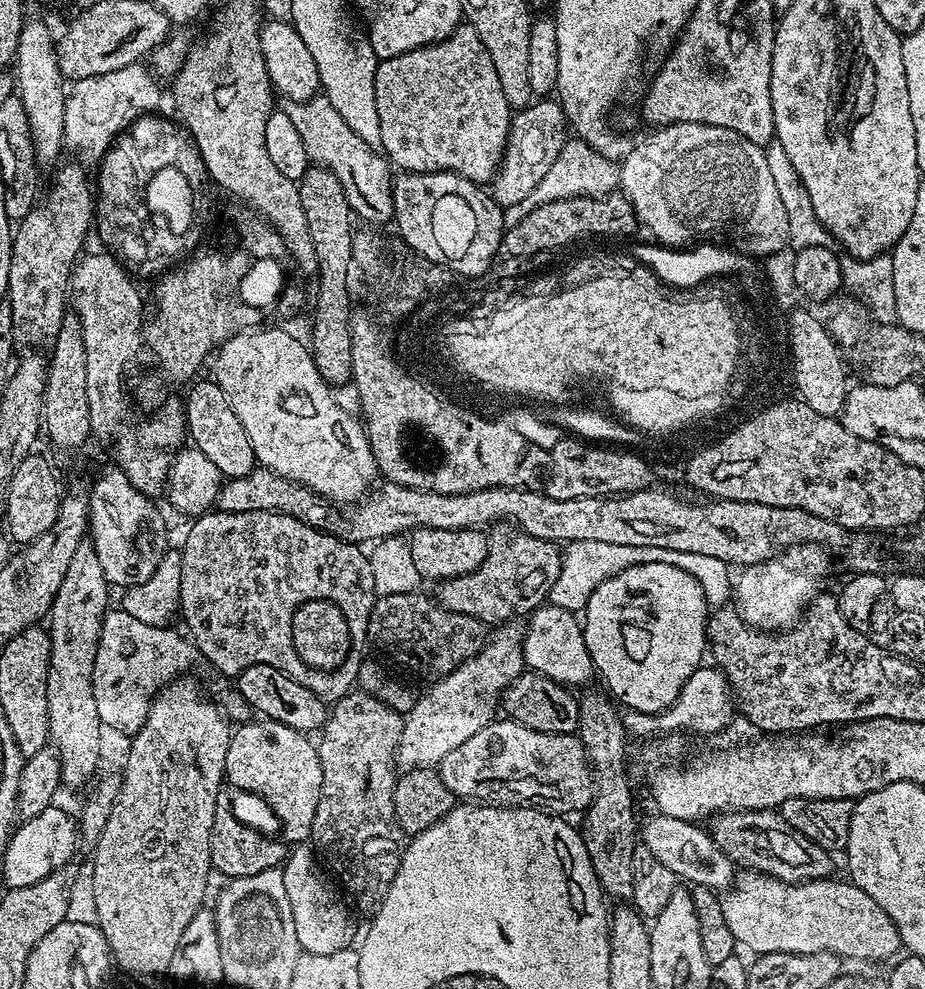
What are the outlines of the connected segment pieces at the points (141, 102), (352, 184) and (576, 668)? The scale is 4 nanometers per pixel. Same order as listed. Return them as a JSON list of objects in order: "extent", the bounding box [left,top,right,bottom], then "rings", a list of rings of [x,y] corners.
[{"extent":[64,62,177,161],"rings":[[[140,62],[124,64],[121,68],[110,70],[106,74],[98,74],[97,76],[81,75],[76,82],[80,88],[74,83],[71,89],[76,92],[76,96],[80,96],[80,108],[88,108],[88,132],[68,132],[64,137],[64,148],[70,150],[73,148],[79,159],[99,161],[104,153],[113,147],[116,135],[120,131],[127,129],[133,121],[139,119],[140,116],[149,112],[152,114],[170,114],[166,112],[177,111],[176,99],[172,97],[171,91],[156,88],[152,92],[152,101],[148,104],[148,72],[149,69]]]},{"extent":[282,94,394,225],"rings":[[[323,94],[311,96],[309,100],[288,100],[282,111],[288,115],[290,122],[294,122],[298,135],[302,137],[302,146],[306,146],[309,161],[330,170],[334,178],[338,178],[353,213],[359,219],[387,225],[387,220],[389,223],[393,219],[394,210],[394,172],[389,161],[375,147],[364,142],[354,130],[350,130],[344,117],[335,110],[333,101]]]},{"extent":[523,602,594,686],"rings":[[[548,602],[531,613],[526,622],[528,624],[523,629],[524,663],[531,671],[540,672],[554,682],[569,686],[584,684],[594,676],[583,627],[573,613]]]}]

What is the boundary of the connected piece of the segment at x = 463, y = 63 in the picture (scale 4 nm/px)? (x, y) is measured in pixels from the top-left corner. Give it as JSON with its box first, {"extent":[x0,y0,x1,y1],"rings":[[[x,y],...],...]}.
{"extent":[374,22,514,186],"rings":[[[461,22],[439,44],[380,60],[374,98],[381,131],[379,147],[397,169],[453,172],[481,186],[495,177],[514,112],[502,94],[494,62],[471,24]]]}

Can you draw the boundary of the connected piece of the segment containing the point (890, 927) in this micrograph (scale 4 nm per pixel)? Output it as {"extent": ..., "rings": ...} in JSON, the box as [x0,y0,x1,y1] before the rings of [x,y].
{"extent":[722,870,901,960],"rings":[[[744,870],[735,877],[734,886],[729,887],[722,896],[722,915],[725,918],[726,926],[730,928],[733,938],[736,940],[737,945],[746,947],[752,951],[752,954],[763,954],[766,952],[833,952],[836,956],[847,958],[853,956],[856,960],[884,960],[894,955],[897,950],[901,949],[900,935],[898,930],[891,921],[881,920],[876,922],[878,917],[878,909],[874,898],[870,898],[870,894],[866,894],[866,890],[862,890],[857,884],[845,882],[832,878],[825,878],[823,880],[806,880],[802,884],[788,884],[785,880],[779,880],[773,876],[768,876],[765,872],[754,872],[751,870]]]}

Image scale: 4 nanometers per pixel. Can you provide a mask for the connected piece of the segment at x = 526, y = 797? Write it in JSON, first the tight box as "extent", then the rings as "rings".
{"extent":[438,718,594,814],"rings":[[[507,718],[494,719],[491,724],[466,738],[466,742],[450,750],[440,760],[438,771],[449,794],[453,797],[465,796],[468,802],[527,802],[553,814],[580,814],[592,803],[594,795],[594,773],[579,735],[530,730],[530,726],[522,726],[516,720]]]}

